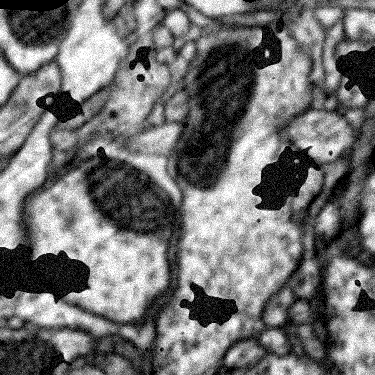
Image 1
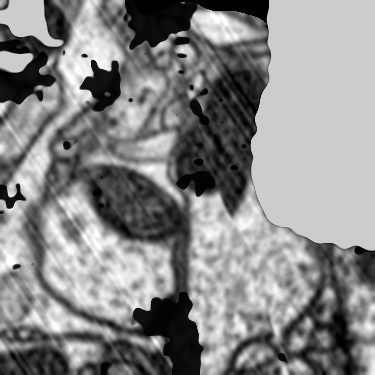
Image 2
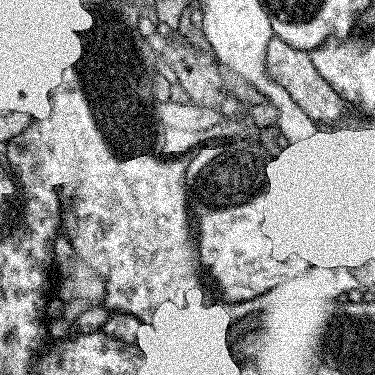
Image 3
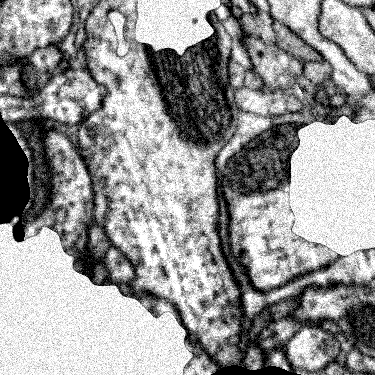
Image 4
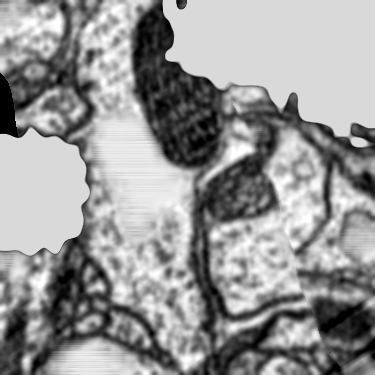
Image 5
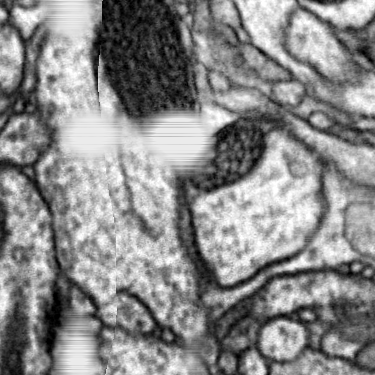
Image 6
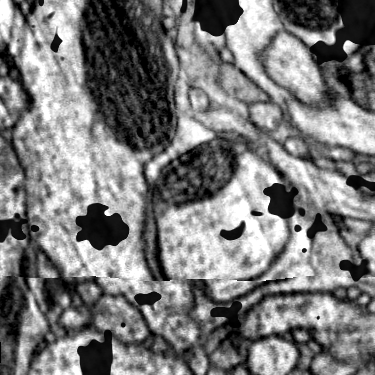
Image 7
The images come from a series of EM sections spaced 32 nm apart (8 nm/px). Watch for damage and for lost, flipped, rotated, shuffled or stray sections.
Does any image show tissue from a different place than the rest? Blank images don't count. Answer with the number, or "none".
none

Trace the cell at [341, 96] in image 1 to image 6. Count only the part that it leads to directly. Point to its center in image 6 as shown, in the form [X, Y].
[0, 104]

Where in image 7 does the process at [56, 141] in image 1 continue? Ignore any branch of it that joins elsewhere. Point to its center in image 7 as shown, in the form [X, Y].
[266, 116]

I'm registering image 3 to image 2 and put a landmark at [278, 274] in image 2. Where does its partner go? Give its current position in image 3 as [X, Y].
[111, 222]

